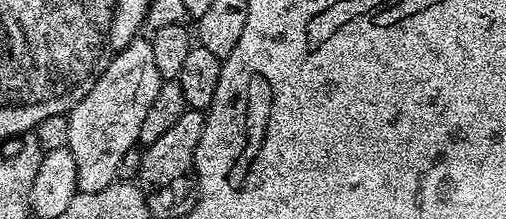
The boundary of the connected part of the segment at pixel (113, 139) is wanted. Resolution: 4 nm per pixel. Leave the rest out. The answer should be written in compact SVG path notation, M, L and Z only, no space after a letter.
M136 38L131 43L126 44L110 62L106 68L99 73L93 90L81 98L81 102L71 109L67 116L69 122L69 142L73 158L77 162L77 186L80 192L96 192L105 190L105 186L116 183L119 168L125 152L136 147L141 122L145 119L145 114L149 111L149 106L153 102L153 97L157 95L161 83L161 77L157 70L157 65L153 63L153 46L150 39Z

